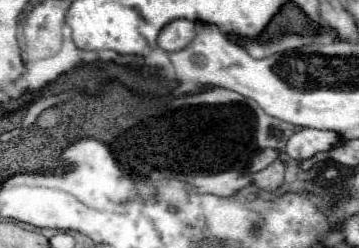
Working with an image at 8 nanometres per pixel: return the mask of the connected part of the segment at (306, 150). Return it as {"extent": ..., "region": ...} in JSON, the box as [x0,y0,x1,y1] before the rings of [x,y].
{"extent":[285,129,339,159],"region":[[[301,129],[287,141],[285,155],[291,159],[307,159],[319,151],[329,151],[337,143],[339,143],[339,135],[333,131]]]}

